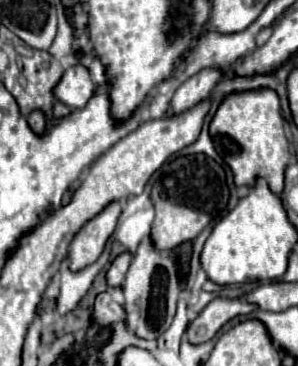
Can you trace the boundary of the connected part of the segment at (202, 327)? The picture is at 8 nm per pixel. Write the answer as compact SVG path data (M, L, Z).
M214 298L198 316L190 322L186 338L194 344L208 342L228 320L250 314L256 306L248 304L246 300L228 300L228 298Z

